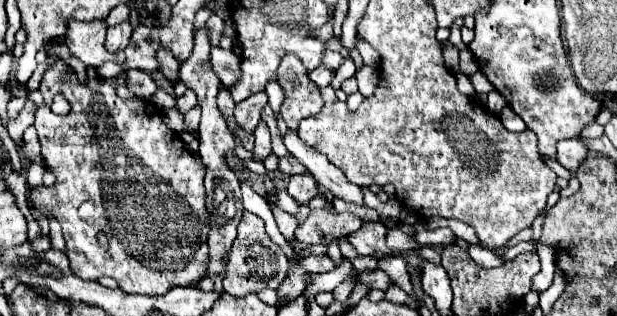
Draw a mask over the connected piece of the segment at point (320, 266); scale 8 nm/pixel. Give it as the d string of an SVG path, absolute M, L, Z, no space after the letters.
M308 255L304 257L302 265L308 273L328 273L336 267L336 263L328 255Z

